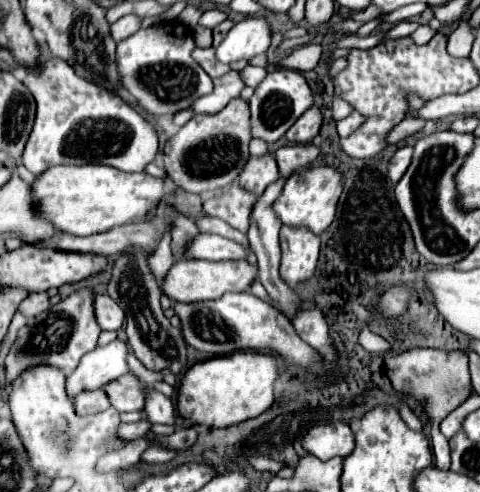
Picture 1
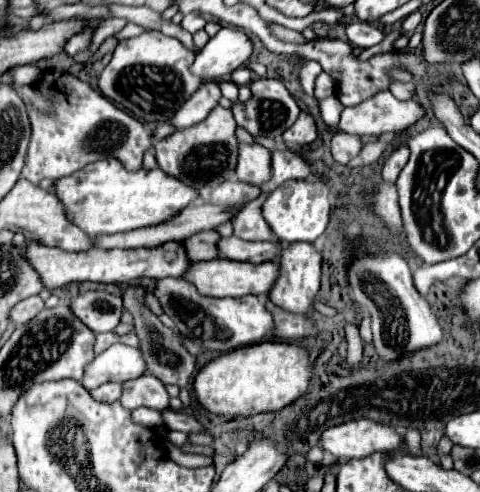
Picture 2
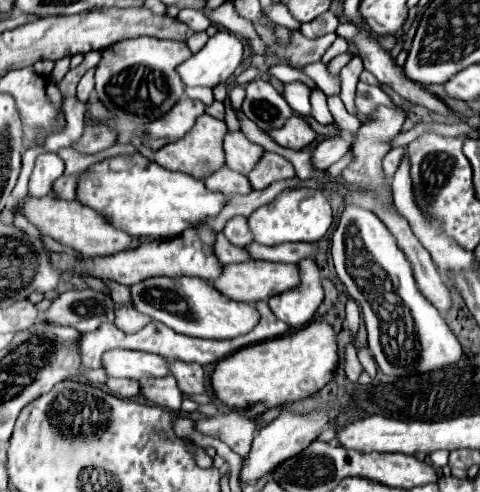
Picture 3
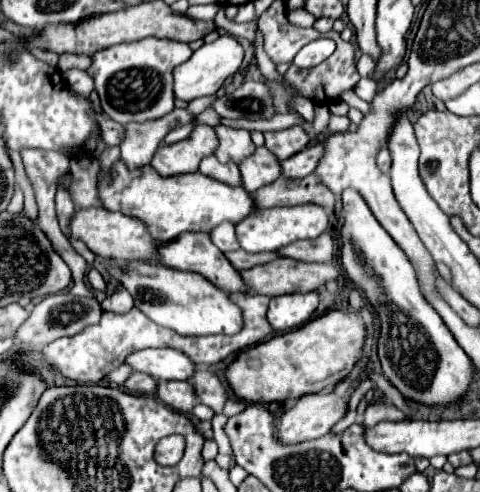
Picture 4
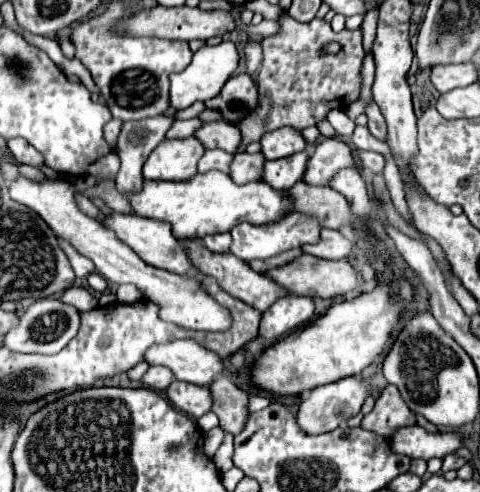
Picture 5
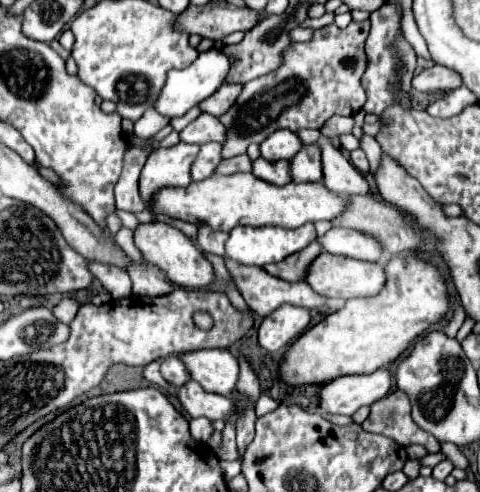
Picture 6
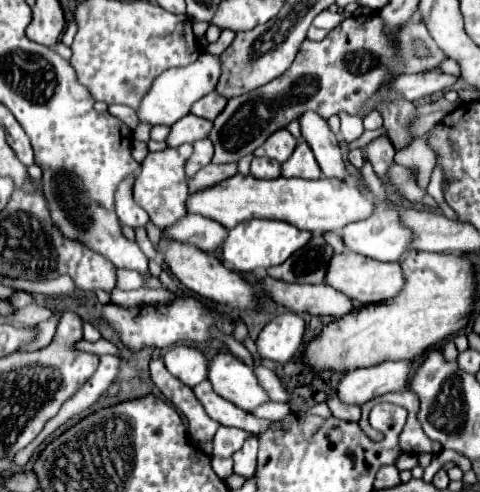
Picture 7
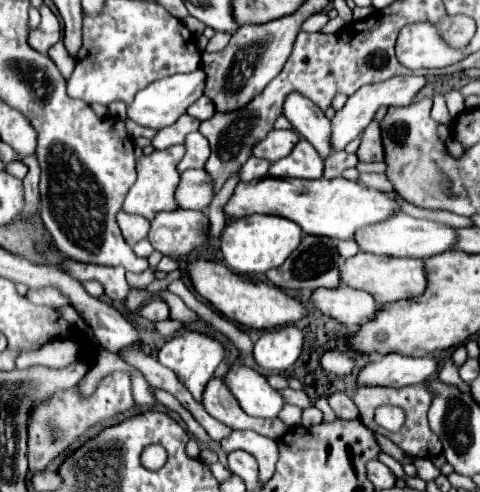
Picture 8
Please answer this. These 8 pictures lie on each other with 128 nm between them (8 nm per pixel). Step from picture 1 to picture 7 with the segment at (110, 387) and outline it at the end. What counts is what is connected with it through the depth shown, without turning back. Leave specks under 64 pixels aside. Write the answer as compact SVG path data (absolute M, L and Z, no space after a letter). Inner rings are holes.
M208 380L196 384L192 388L192 392L194 392L196 400L200 400L200 404L208 412L208 416L212 416L212 420L216 420L222 426L236 426L236 428L242 428L246 432L260 434L270 424L270 420L258 420L252 414L246 414L242 408L236 408L236 404L220 398L212 390Z

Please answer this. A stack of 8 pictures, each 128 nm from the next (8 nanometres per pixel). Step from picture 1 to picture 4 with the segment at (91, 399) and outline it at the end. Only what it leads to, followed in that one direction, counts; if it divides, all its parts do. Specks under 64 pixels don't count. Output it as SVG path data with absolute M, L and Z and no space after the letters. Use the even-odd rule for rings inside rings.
M134 372L132 376L128 376L128 380L124 382L124 388L128 392L134 394L154 394L156 390L156 380L152 380L152 376L144 376L140 372Z

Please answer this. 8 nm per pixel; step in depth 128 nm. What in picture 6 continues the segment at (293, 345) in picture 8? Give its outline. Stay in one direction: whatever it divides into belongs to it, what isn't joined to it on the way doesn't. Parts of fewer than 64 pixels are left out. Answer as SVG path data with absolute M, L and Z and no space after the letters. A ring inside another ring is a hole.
M284 304L266 316L258 328L258 342L264 350L276 352L296 340L310 324L310 310Z

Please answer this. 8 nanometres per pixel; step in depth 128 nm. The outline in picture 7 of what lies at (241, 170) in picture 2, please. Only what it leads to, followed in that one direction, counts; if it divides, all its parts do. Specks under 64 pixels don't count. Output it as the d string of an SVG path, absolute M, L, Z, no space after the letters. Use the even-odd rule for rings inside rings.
M188 114L184 116L182 120L178 120L172 130L170 130L170 136L166 138L168 146L180 146L184 142L194 142L194 140L202 140L202 138L208 138L210 130L212 130L212 120L206 120L206 118L198 118L194 114Z

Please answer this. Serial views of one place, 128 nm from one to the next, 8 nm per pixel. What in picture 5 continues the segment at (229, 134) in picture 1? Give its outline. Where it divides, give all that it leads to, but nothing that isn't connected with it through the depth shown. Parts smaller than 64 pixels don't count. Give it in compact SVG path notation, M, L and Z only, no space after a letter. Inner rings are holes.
M196 136L164 140L146 160L144 178L150 180L188 180L196 174L196 164L206 148Z

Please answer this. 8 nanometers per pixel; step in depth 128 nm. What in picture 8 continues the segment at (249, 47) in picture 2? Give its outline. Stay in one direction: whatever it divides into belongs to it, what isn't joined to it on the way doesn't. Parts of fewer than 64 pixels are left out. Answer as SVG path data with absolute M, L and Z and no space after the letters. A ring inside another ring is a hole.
M202 68L188 74L172 74L172 76L154 80L152 84L148 84L136 94L134 102L128 106L128 118L140 126L148 126L154 130L172 126L188 110L188 106L204 94L204 84L206 84L206 76Z

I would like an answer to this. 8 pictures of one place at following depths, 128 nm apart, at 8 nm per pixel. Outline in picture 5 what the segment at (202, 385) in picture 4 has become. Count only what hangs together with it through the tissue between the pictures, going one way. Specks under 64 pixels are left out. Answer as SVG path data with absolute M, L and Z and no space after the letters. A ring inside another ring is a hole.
M218 376L210 384L210 392L212 392L212 412L220 418L220 428L230 434L240 432L248 416L246 410L248 394L240 390L236 384L232 384L226 376Z

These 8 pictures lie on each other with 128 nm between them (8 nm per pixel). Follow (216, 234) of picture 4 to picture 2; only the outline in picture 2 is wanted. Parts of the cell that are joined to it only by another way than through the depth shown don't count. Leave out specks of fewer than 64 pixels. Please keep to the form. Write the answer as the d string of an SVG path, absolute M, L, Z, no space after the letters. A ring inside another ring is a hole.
M262 194L260 198L248 202L238 216L234 218L234 236L242 238L242 240L266 240L266 242L274 242L274 244L282 244L272 228L266 224L264 216L262 216L262 204L266 202L268 194Z

